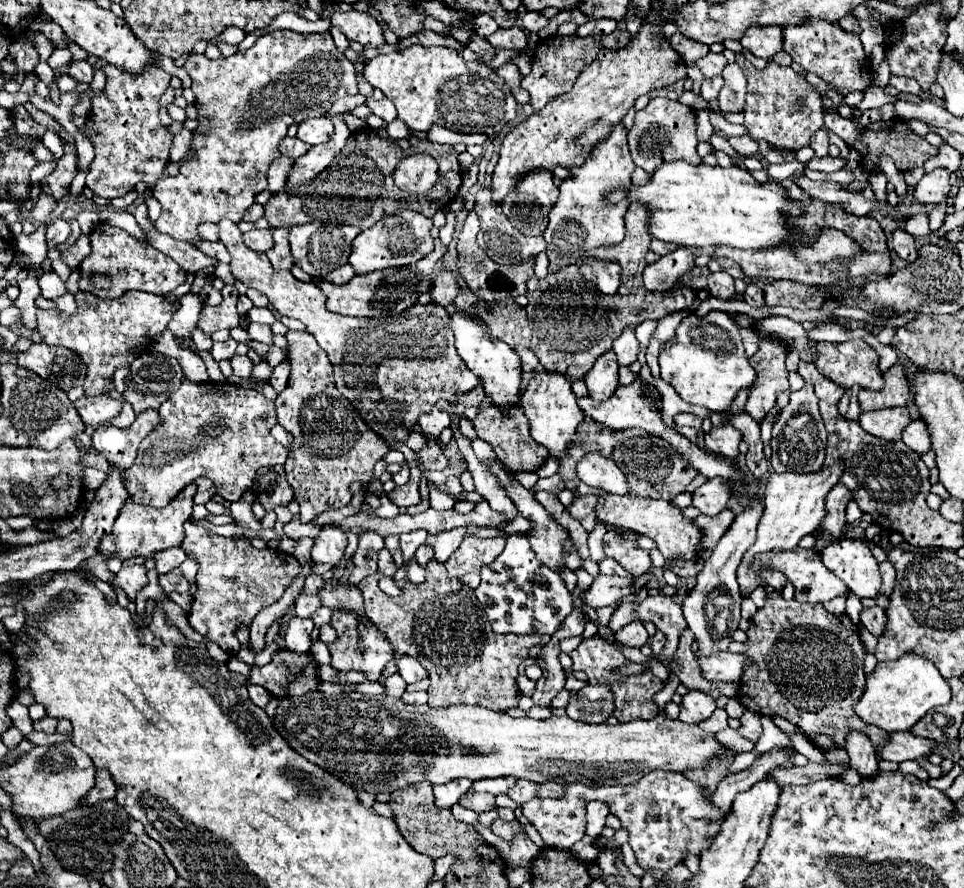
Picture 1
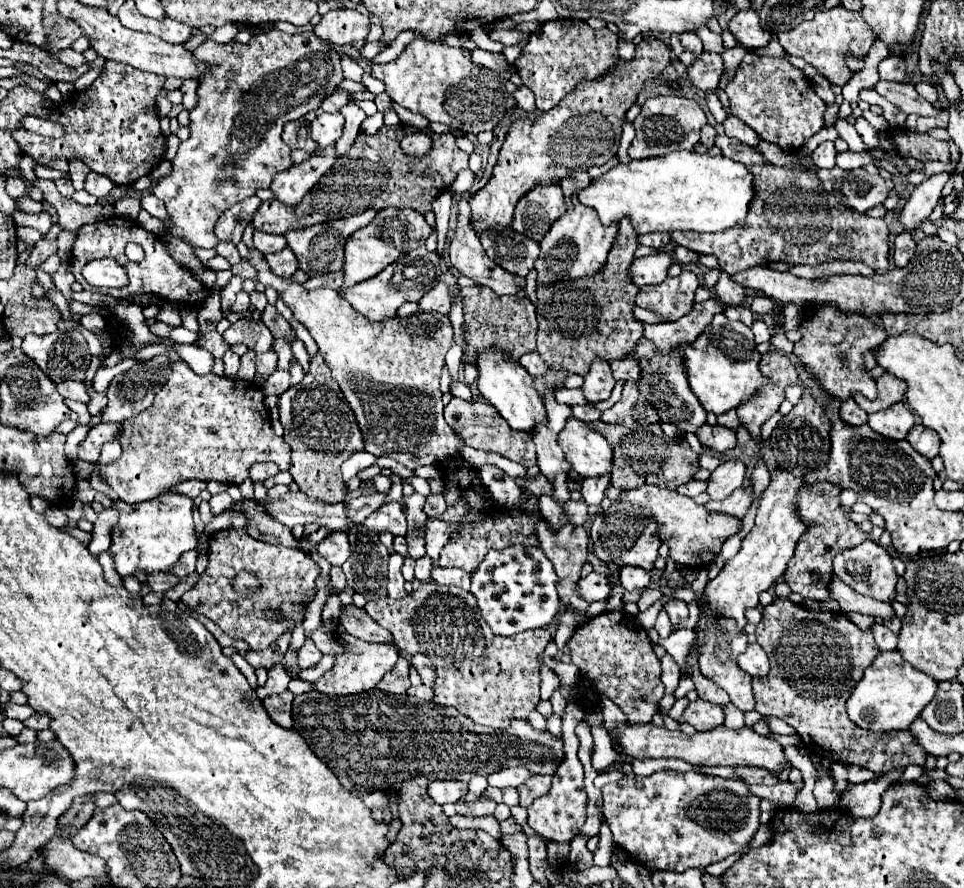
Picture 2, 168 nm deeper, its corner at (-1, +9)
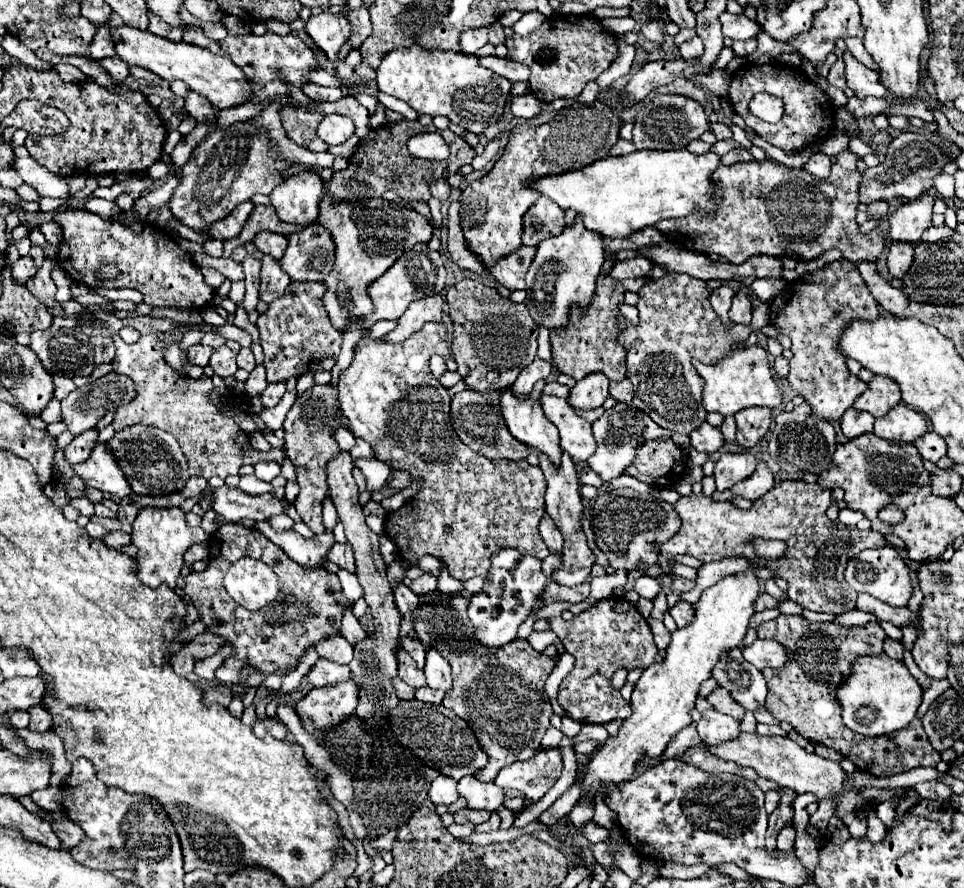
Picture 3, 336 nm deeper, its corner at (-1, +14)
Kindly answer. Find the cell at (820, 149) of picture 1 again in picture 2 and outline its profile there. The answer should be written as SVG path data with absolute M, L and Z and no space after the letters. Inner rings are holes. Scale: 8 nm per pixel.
M825 141L825 143L821 143L815 151L813 151L813 163L815 163L815 167L817 169L831 169L831 167L835 167L835 147L833 147L833 143L831 141Z

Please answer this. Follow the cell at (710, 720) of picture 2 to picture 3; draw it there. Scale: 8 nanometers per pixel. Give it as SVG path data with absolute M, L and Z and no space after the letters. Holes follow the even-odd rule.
M709 708L701 714L697 732L707 746L713 746L713 744L721 744L725 740L735 738L739 734L739 722L727 714L721 714Z

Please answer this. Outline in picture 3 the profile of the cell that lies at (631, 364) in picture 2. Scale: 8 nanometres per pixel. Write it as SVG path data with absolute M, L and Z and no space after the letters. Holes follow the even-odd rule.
M623 380L623 382L611 382L609 384L609 394L617 400L617 402L627 402L631 404L633 400L633 388L631 388L631 380Z

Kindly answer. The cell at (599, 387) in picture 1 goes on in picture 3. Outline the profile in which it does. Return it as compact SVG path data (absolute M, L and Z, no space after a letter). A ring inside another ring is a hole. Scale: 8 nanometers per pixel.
M593 372L591 376L585 376L571 388L571 396L567 398L567 402L573 408L593 410L593 408L603 406L607 396L609 396L607 376L603 376L603 372Z

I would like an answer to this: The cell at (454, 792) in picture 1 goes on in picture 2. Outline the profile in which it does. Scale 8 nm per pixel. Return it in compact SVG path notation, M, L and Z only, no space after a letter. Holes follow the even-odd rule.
M429 781L429 795L437 805L457 803L467 793L467 783L463 781Z

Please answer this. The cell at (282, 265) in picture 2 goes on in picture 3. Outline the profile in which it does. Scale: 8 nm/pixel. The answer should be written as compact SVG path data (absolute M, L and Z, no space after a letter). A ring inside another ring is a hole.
M263 256L261 262L263 262L263 268L261 268L259 296L267 304L271 304L275 298L283 296L291 278L287 276L287 272L283 272L283 268L279 268L279 260L275 260L273 256Z

